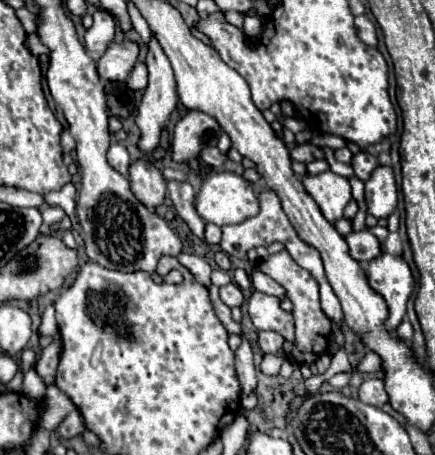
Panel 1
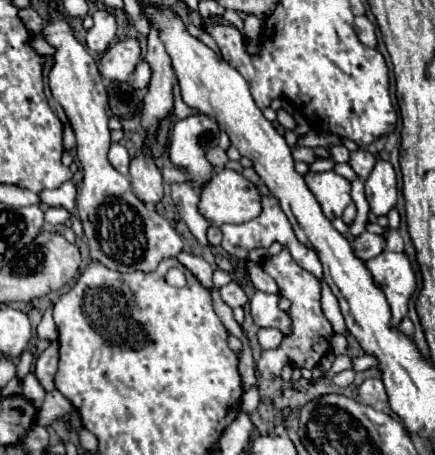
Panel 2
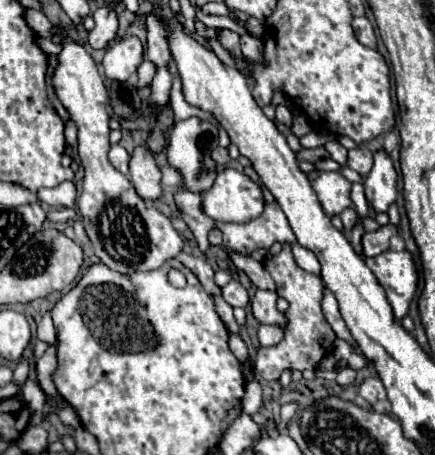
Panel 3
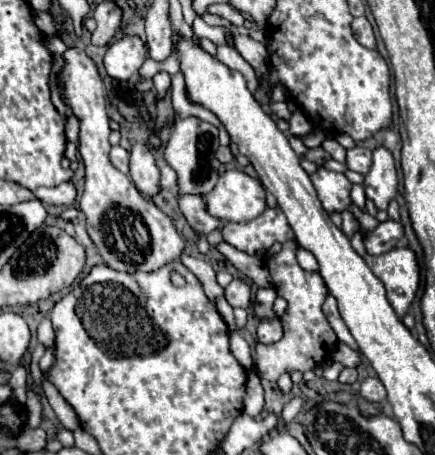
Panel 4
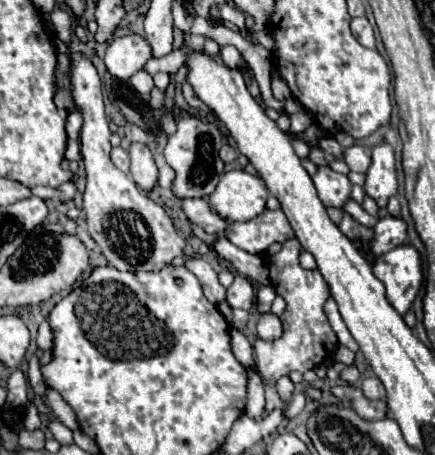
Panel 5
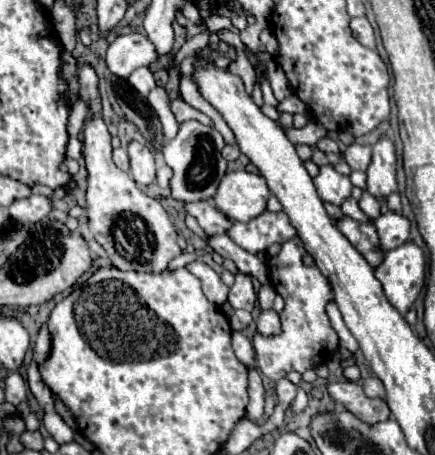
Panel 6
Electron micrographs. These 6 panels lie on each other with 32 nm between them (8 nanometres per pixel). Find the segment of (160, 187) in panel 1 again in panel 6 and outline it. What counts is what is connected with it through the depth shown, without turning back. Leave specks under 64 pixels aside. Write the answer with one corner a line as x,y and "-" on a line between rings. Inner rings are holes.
130,142
128,154
130,154
130,172
136,184
150,186
156,178
156,166
154,166
154,156
148,150
148,146
140,142

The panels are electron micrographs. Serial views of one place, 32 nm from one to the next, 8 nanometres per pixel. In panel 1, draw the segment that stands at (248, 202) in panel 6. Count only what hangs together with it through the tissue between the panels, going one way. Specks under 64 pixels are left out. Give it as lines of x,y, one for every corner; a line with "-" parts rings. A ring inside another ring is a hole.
210,172
200,186
200,192
196,194
194,206
204,222
224,226
224,224
238,224
238,222
254,216
258,212
258,198
252,190
250,182
244,180
242,176
232,174
232,172
216,172
216,174

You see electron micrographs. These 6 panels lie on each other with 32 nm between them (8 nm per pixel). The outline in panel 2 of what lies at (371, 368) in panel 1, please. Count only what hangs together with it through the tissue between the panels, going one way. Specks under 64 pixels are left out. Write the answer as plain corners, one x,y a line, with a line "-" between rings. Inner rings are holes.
360,356
360,358
354,358
352,360
352,368
356,372
362,372
362,370
370,370
370,368
376,368
378,366
378,360
374,356

